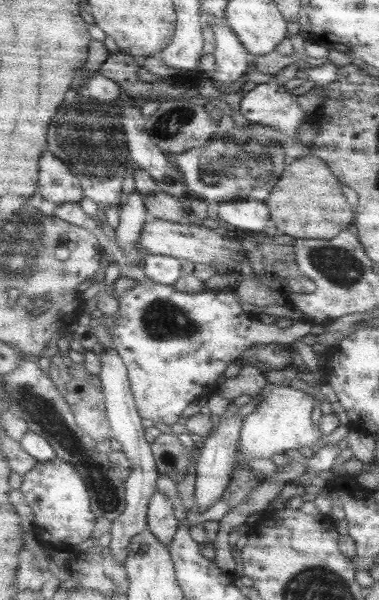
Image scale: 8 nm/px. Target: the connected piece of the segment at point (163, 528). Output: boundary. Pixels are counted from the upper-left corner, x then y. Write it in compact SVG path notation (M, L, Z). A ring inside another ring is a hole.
M159 490L150 497L146 515L146 529L165 545L170 545L178 528L173 502Z

